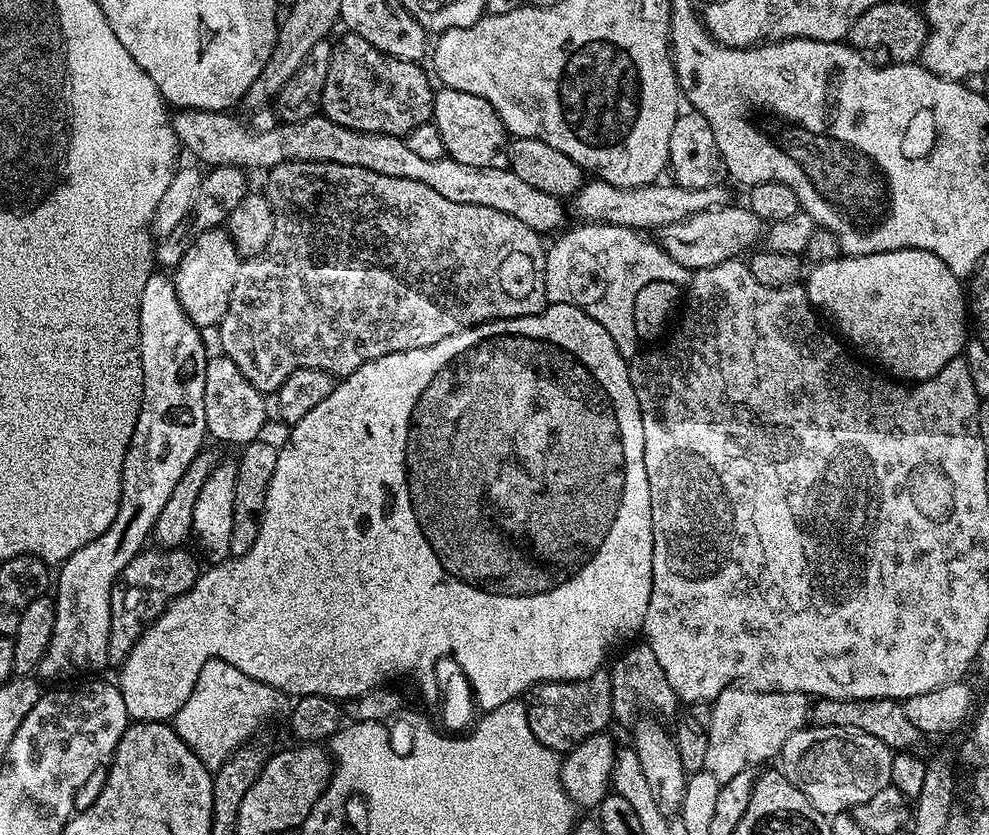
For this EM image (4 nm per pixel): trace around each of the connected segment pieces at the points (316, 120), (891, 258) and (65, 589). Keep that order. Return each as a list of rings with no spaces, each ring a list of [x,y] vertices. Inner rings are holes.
[[[182,108],[171,113],[172,129],[176,135],[176,143],[184,148],[196,161],[204,166],[219,166],[221,164],[234,164],[237,168],[251,170],[251,168],[264,168],[270,170],[282,162],[334,162],[342,166],[362,166],[362,170],[374,170],[374,174],[386,174],[390,178],[410,178],[414,182],[422,182],[422,186],[430,186],[442,194],[442,198],[450,198],[450,202],[462,202],[466,206],[490,206],[490,210],[498,210],[507,216],[518,218],[518,222],[526,222],[535,232],[547,234],[555,233],[563,229],[564,208],[557,197],[550,194],[542,194],[542,190],[534,190],[514,174],[511,168],[475,168],[474,166],[462,166],[462,162],[454,162],[450,159],[435,160],[429,162],[410,151],[410,146],[399,136],[390,134],[378,134],[377,132],[359,132],[346,126],[338,126],[338,122],[330,122],[323,114],[317,114],[306,118],[302,122],[277,122],[272,130],[266,133],[253,132],[247,123],[236,116],[231,116],[231,111],[211,112],[201,108]]]
[[[903,248],[872,255],[841,256],[815,264],[810,270],[804,289],[813,307],[825,317],[830,316],[854,345],[872,354],[895,379],[911,383],[928,380],[963,353],[968,340],[966,292],[961,279],[937,255]]]
[[[178,290],[172,291],[172,310],[138,310],[140,319],[140,361],[142,362],[142,378],[144,393],[140,403],[138,422],[134,426],[134,434],[130,438],[130,446],[126,458],[122,462],[122,478],[120,479],[120,505],[114,522],[94,542],[74,550],[70,558],[59,565],[54,576],[56,596],[54,595],[54,630],[50,634],[50,642],[44,648],[44,656],[40,660],[38,676],[41,681],[56,680],[59,676],[80,676],[96,674],[99,668],[110,664],[108,657],[108,639],[111,632],[111,588],[122,570],[147,545],[152,536],[154,522],[158,522],[158,514],[162,514],[162,506],[170,499],[174,486],[186,474],[186,466],[194,462],[194,458],[205,447],[204,440],[208,436],[206,426],[206,366],[210,359],[210,351],[204,345],[201,329],[182,310],[182,302],[178,302]]]

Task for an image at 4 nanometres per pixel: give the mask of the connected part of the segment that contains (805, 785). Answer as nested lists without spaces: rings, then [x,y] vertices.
[[[805,726],[790,734],[790,738],[786,738],[782,750],[778,753],[778,768],[795,788],[806,794],[814,810],[831,818],[840,812],[855,810],[862,802],[870,802],[870,798],[874,798],[878,790],[891,785],[893,755],[893,749],[888,748],[882,738],[874,738],[874,734],[866,734],[857,728]]]

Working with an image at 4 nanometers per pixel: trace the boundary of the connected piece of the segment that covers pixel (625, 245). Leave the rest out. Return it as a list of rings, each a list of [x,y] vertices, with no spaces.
[[[584,222],[573,232],[565,231],[565,236],[557,235],[556,241],[547,249],[544,261],[546,262],[546,294],[549,301],[554,304],[569,304],[575,308],[581,308],[618,346],[618,354],[622,358],[632,361],[638,355],[638,337],[634,326],[634,306],[640,298],[640,291],[650,282],[670,282],[677,286],[687,285],[690,279],[690,270],[686,266],[678,266],[666,250],[662,250],[655,239],[647,240],[647,235],[641,234],[634,228],[623,228],[603,222]]]

